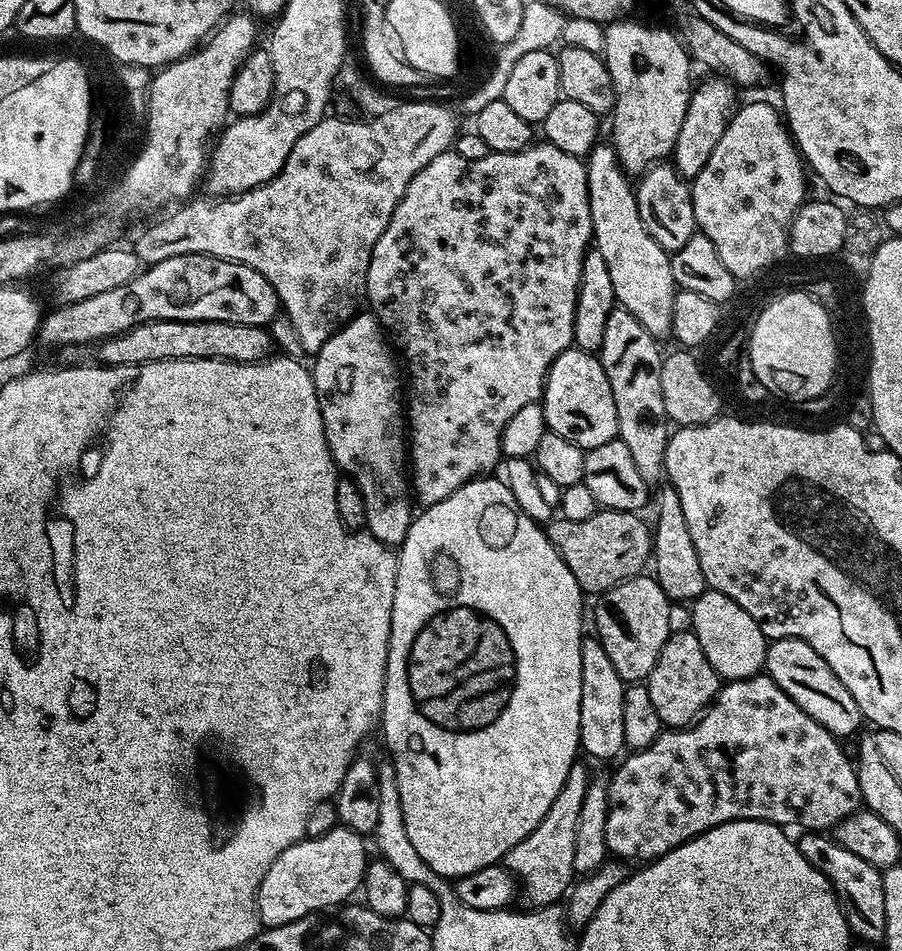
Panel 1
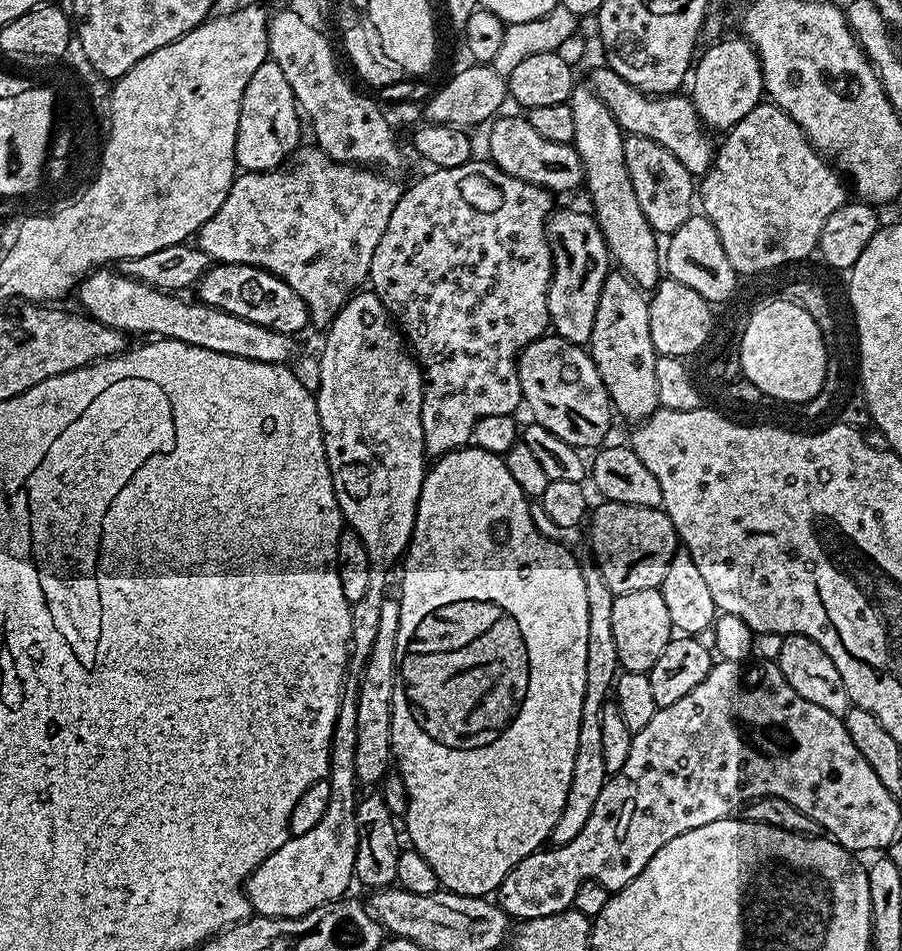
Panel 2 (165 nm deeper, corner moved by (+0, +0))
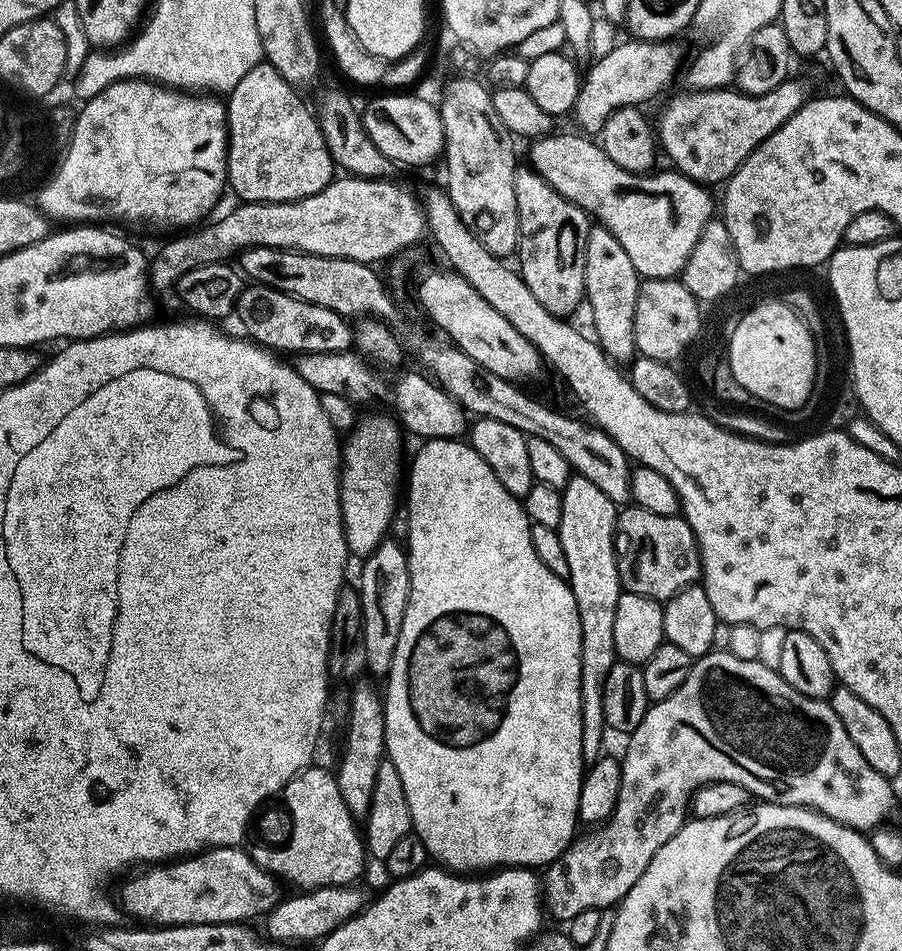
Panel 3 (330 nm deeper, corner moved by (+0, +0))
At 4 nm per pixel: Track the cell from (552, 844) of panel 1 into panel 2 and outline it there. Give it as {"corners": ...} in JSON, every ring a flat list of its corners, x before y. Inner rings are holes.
{"corners":[[581,563,580,569,582,582,586,582,586,606,590,610,590,638,586,638,586,690,582,706,582,722,578,730,578,750,574,754,574,774,570,778,566,806,562,806,562,814,558,814,558,822,550,837,551,843,556,846,578,838,582,826,586,826,586,822,590,819,594,802,598,802,598,794,602,794,602,786,609,778,606,761,602,758,600,715,604,705,609,703,610,693,621,671,618,645,614,643,614,622,610,622,610,617,614,614,616,596,610,590,610,586,606,586,595,563]]}

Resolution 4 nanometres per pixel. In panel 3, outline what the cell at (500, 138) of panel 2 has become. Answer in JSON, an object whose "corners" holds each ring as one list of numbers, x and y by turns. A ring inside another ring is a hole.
{"corners":[[572,132,531,141,527,163,562,198,574,202,622,242,641,278,679,277,690,250,694,250,694,242,698,242,702,230,714,218,712,196,708,193,711,191,675,170,655,174,622,170,622,166,610,162,595,139]]}

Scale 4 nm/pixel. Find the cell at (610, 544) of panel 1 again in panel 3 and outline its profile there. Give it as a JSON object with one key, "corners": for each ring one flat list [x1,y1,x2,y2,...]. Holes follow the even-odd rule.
{"corners":[[635,506,625,507,616,518,616,565,623,591,642,594,646,598,661,602,667,602,683,588,693,587,702,576,700,547,697,546,696,535,690,530,683,515,650,514,650,510]]}

